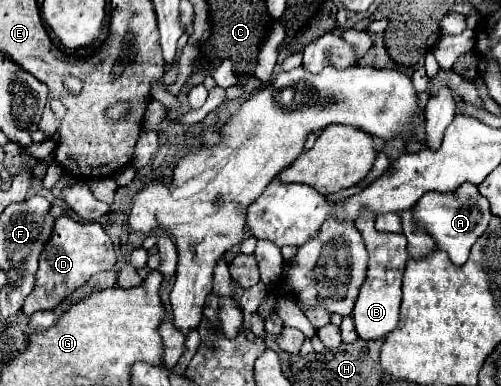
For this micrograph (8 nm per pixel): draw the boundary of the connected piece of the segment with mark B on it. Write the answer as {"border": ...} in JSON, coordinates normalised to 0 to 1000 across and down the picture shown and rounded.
{"border":[[[725,554],[725,565],[709,575],[717,601],[725,606],[725,622],[737,653],[733,720],[729,720],[729,736],[721,741],[721,756],[709,782],[709,803],[705,803],[709,850],[725,881],[764,876],[780,855],[792,850],[796,793],[800,793],[800,720],[804,720],[808,684],[812,684],[812,642],[808,642],[812,622],[804,617],[804,606],[752,601],[745,585],[745,560],[749,554]]]}

